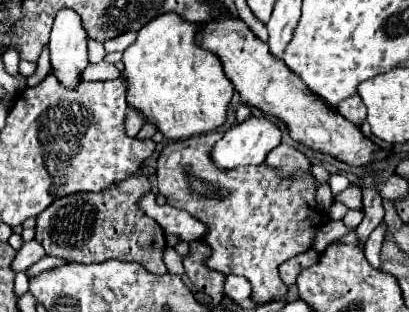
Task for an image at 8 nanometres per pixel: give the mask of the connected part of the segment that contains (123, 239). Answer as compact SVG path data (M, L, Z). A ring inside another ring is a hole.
M138 171L124 179L124 183L108 187L108 191L100 191L100 195L80 193L60 197L38 215L36 241L44 247L46 255L66 259L68 263L102 263L108 259L136 261L150 273L164 275L164 231L138 207L140 197L150 191L150 179Z

